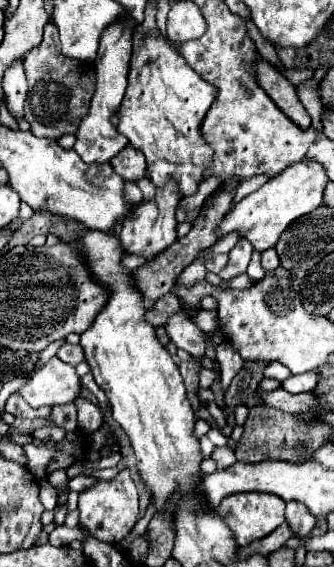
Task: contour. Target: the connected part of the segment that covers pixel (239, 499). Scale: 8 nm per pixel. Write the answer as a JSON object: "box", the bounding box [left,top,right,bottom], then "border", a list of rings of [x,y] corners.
{"box":[216,493,284,547],"border":[[[242,493],[224,497],[216,515],[224,519],[240,547],[266,537],[284,523],[284,501],[278,495]]]}

